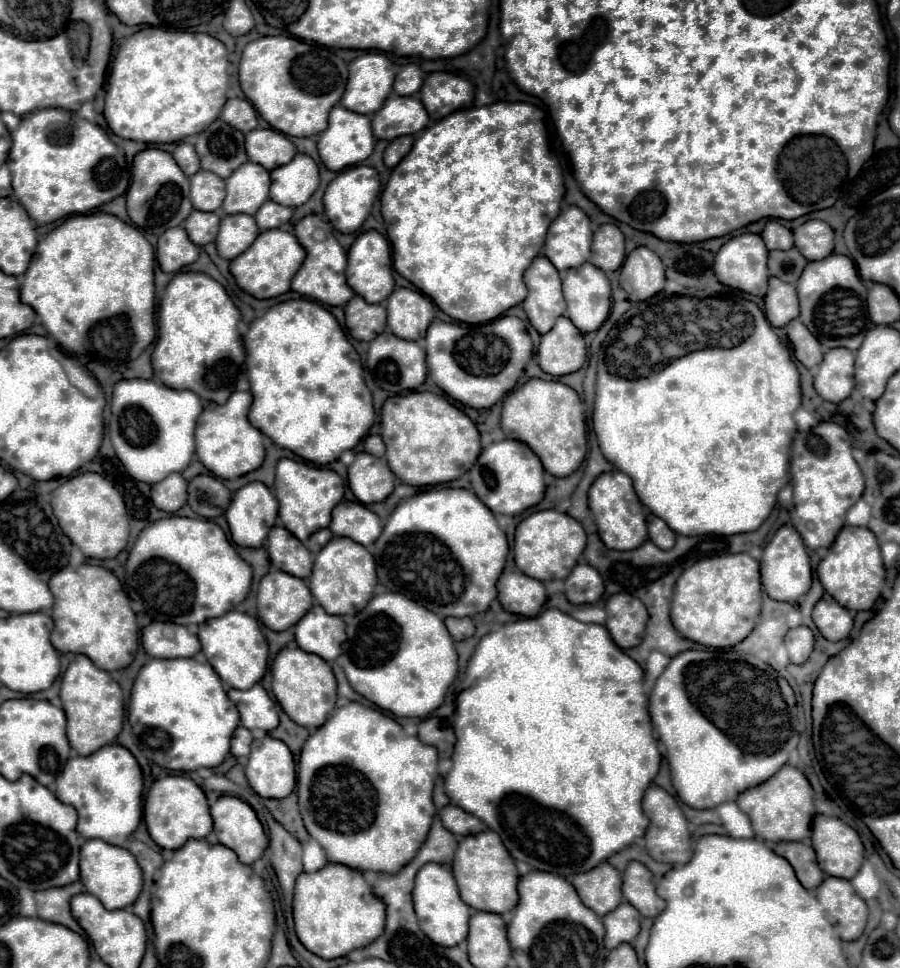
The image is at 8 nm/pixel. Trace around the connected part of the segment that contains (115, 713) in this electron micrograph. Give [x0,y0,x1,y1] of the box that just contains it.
[59,654,123,756]

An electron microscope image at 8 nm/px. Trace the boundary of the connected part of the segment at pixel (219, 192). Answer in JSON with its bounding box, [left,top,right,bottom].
[191,170,225,212]

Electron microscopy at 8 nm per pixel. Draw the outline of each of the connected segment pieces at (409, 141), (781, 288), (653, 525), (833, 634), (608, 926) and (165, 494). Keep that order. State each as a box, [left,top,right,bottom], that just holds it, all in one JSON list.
[[383,136,413,168],[765,278,799,326],[647,514,675,550],[813,594,853,640],[603,902,641,950],[151,474,187,512]]

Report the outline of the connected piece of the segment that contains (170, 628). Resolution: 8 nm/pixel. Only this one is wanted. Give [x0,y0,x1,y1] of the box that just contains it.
[141,622,201,658]

